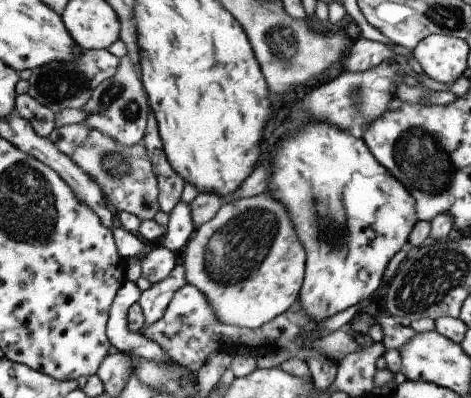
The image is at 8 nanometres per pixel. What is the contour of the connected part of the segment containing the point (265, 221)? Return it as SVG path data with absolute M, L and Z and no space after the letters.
M271 191L224 203L209 223L203 223L193 232L186 246L183 264L188 282L206 294L218 319L226 325L258 329L284 313L300 297L306 250L295 234L287 208Z

